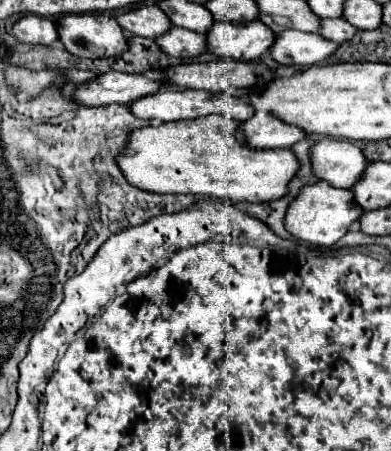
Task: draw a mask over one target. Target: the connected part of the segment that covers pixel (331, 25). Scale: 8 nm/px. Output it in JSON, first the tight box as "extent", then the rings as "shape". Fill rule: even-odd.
{"extent":[320,17,358,43],"shape":[[[338,17],[338,19],[320,19],[320,35],[328,41],[334,41],[334,43],[344,43],[344,41],[350,41],[354,37],[358,29],[356,27],[350,27],[350,23],[346,23],[346,19]]]}

